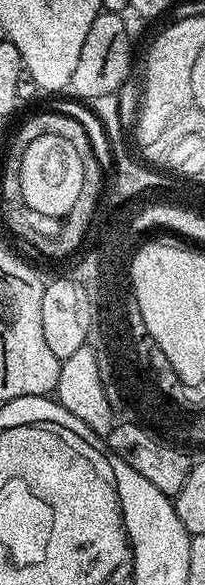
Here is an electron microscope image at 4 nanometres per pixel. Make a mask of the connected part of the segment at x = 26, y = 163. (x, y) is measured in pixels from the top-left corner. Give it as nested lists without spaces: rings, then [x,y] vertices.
[[[39,135],[21,156],[19,187],[25,206],[43,219],[68,217],[75,207],[75,199],[79,199],[79,191],[83,191],[83,159],[79,151],[59,135]]]

